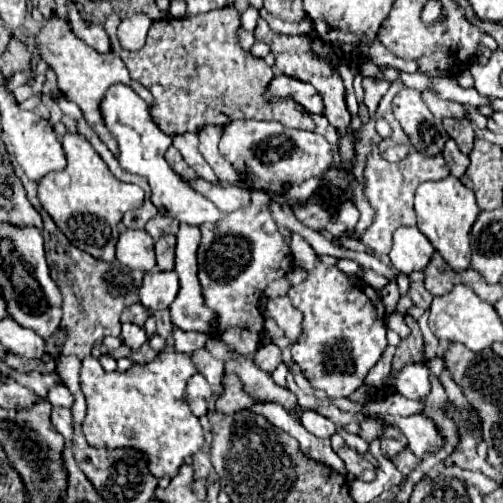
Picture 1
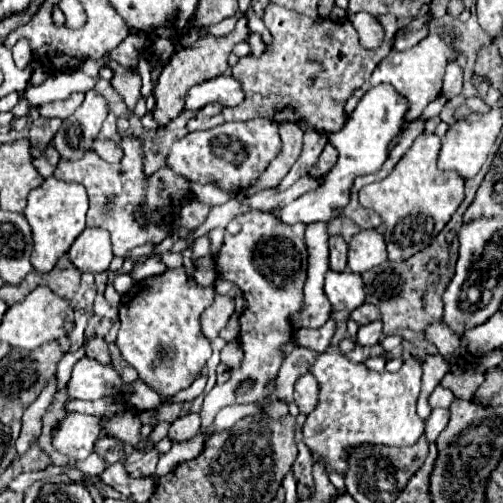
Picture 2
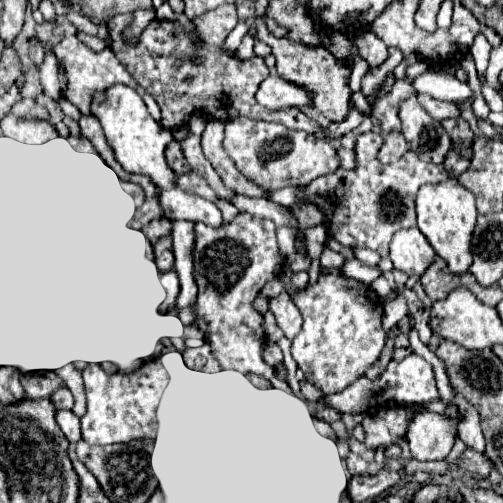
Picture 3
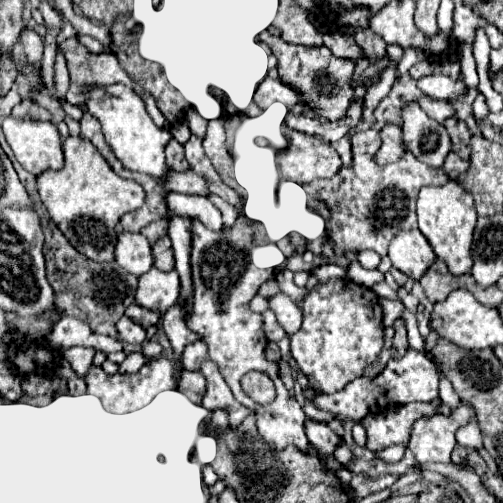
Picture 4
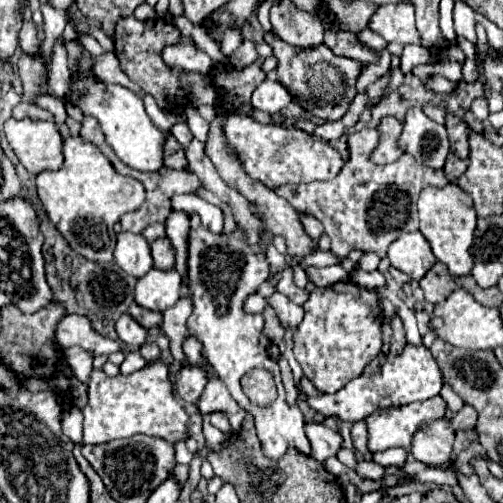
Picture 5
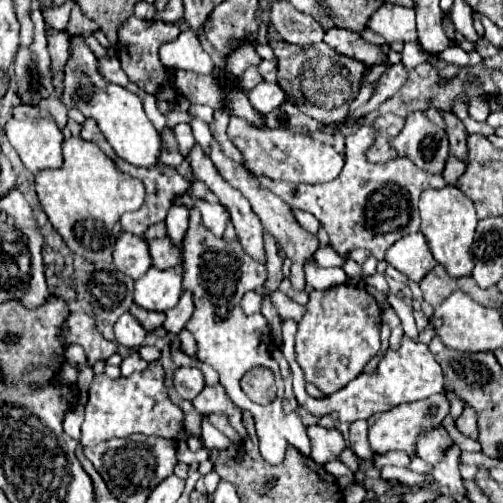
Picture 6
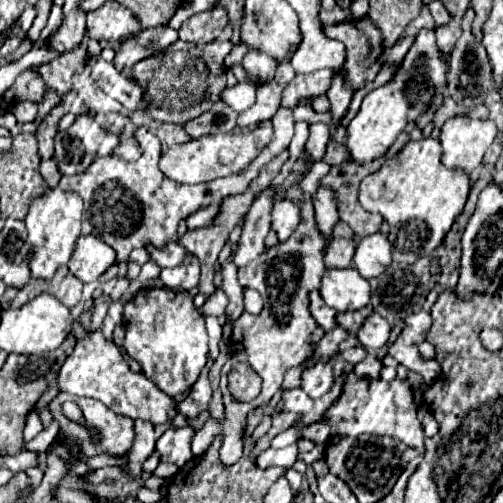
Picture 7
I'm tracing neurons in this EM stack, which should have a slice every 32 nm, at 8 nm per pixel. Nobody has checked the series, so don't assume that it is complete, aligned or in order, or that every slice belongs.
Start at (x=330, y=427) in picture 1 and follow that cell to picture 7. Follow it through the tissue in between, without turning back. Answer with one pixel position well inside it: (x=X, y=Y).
(x=174, y=446)

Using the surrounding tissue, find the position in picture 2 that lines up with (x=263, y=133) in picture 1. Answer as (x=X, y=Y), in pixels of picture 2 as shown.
(x=239, y=133)

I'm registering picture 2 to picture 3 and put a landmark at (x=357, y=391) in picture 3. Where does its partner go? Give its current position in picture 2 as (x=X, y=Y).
(x=145, y=391)

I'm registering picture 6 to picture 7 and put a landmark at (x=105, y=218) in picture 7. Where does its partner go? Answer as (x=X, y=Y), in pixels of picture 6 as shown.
(x=397, y=218)

